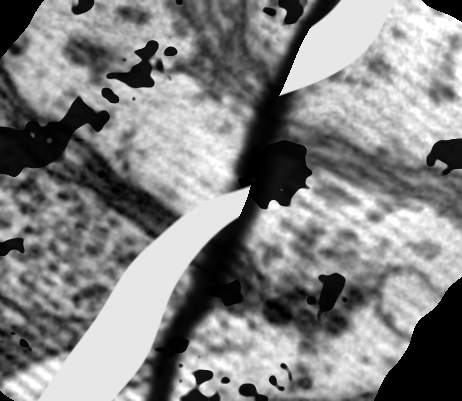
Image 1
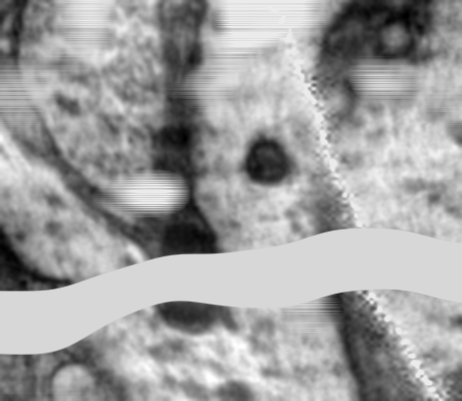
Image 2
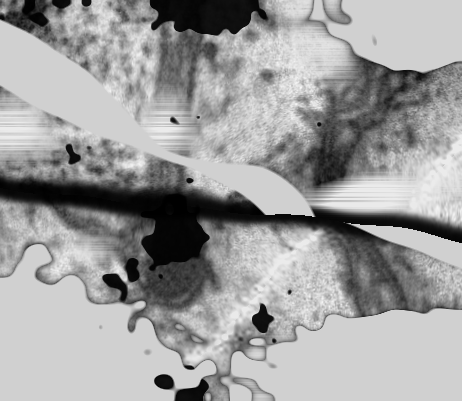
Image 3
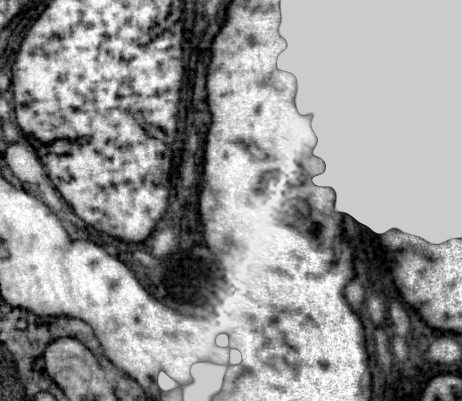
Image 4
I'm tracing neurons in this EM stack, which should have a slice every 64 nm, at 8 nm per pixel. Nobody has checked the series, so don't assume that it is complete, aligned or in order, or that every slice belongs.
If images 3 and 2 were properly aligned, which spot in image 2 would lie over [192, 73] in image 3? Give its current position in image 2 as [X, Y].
[201, 36]

